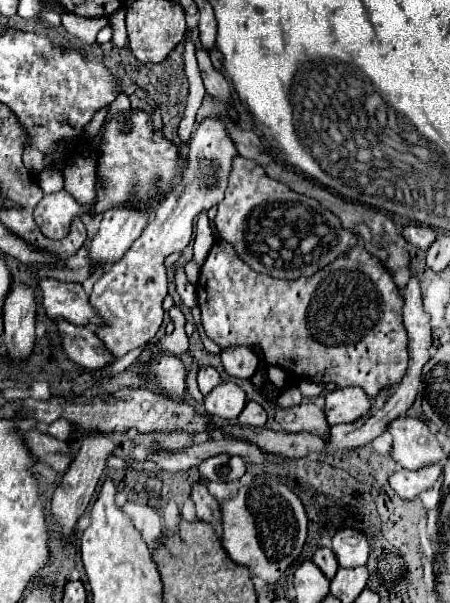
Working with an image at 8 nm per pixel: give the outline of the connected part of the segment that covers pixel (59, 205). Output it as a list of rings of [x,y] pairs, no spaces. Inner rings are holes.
[[[64,189],[58,191],[58,193],[52,193],[52,195],[44,195],[44,199],[36,205],[36,211],[34,211],[36,225],[50,239],[62,239],[62,237],[66,237],[70,221],[76,215],[84,217],[88,213]]]

